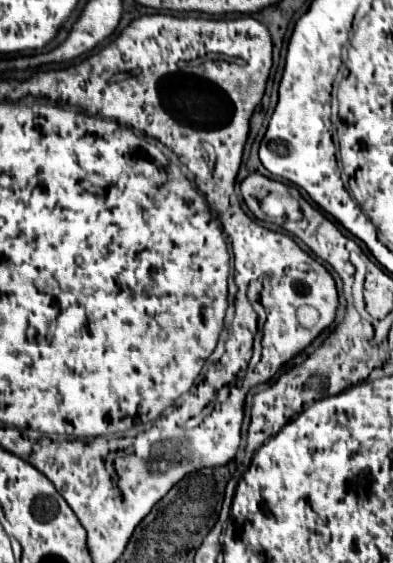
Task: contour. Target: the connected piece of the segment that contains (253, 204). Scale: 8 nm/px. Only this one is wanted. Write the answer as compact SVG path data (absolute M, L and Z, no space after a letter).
M251 174L251 176L247 176L243 182L241 182L241 194L243 194L243 200L245 200L245 204L251 208L251 212L259 218L259 220L265 220L265 216L263 216L263 212L259 210L259 202L255 200L255 192L269 192L269 190L273 190L273 184L275 184L275 180L271 180L271 178L265 178L265 176L261 176L261 174Z

